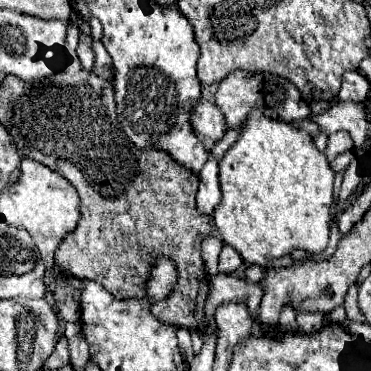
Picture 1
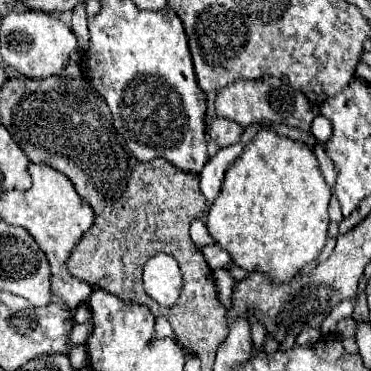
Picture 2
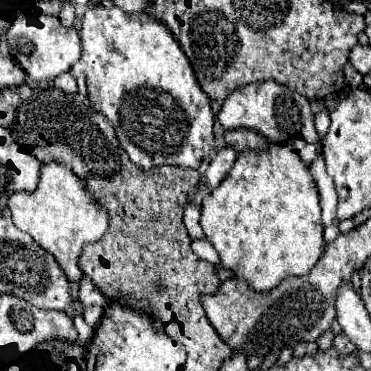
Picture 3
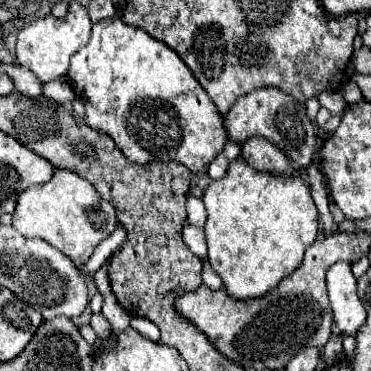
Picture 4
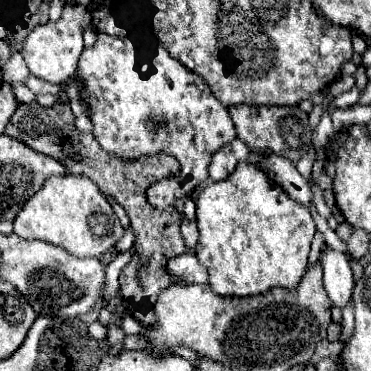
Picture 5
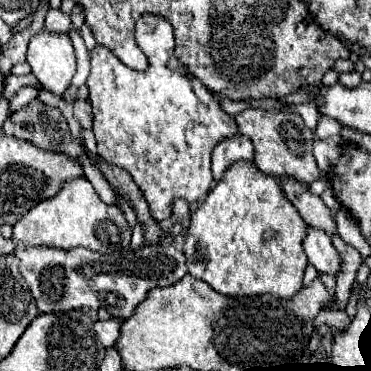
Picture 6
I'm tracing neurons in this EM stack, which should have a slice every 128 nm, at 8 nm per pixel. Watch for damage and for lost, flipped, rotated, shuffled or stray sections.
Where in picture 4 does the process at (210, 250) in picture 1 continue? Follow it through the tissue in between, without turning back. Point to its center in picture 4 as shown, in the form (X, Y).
(197, 214)

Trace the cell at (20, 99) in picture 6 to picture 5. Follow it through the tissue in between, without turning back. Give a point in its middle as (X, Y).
(3, 103)

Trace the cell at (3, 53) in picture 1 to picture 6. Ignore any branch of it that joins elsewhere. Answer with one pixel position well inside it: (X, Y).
(52, 59)

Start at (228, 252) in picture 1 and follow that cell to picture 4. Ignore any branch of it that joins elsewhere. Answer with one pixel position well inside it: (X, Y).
(195, 237)

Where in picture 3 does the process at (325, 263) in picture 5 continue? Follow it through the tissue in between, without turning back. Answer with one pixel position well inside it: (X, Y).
(351, 315)

